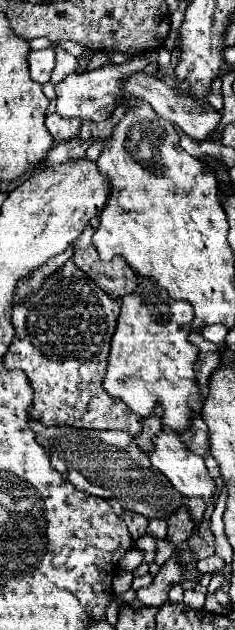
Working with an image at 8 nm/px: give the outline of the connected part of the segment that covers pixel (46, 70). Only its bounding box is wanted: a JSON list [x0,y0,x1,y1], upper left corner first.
[28,48,54,84]

